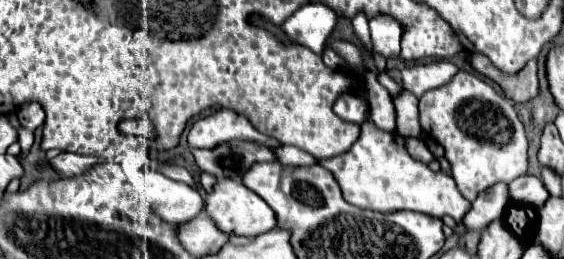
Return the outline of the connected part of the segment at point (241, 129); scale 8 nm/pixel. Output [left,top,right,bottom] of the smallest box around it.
[188,108,280,148]

